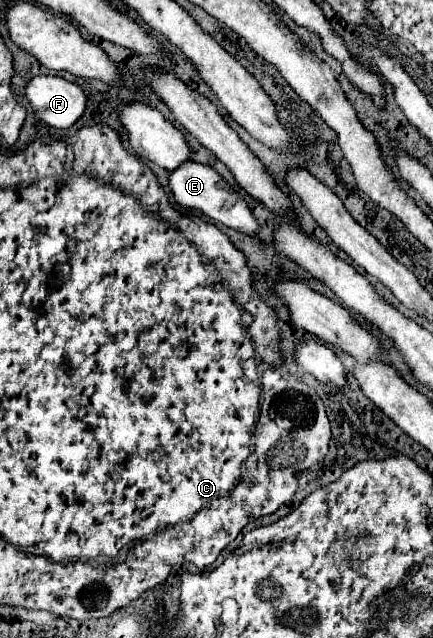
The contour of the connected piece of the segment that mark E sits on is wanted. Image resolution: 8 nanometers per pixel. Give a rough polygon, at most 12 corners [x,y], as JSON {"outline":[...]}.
{"outline":[[209,165],[169,173],[175,203],[257,233],[245,199]]}

